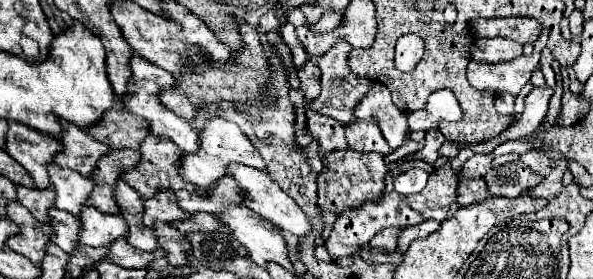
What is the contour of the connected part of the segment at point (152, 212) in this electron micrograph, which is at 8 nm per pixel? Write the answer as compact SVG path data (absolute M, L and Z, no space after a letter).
M162 188L160 192L156 192L156 196L152 198L142 198L144 204L144 216L142 216L142 224L144 226L152 226L154 222L174 222L174 220L182 220L188 214L178 208L178 204L174 204L174 194L172 194L172 202L170 202L170 190Z

